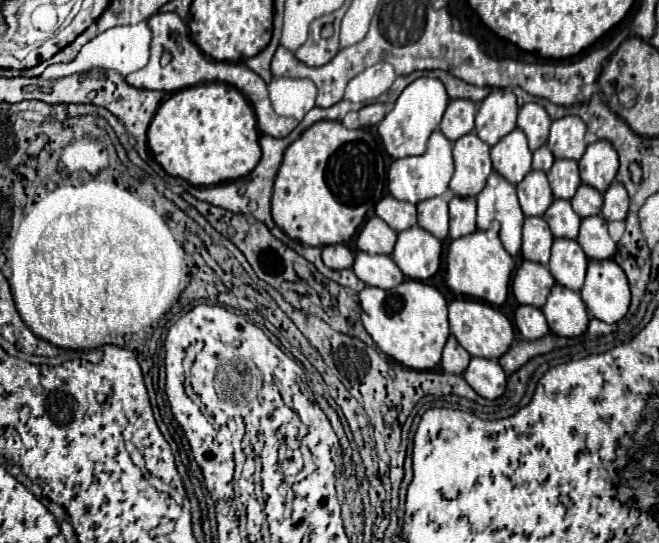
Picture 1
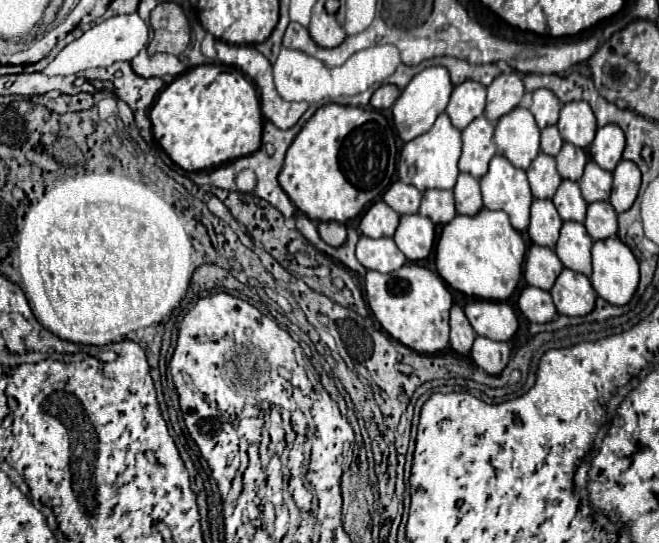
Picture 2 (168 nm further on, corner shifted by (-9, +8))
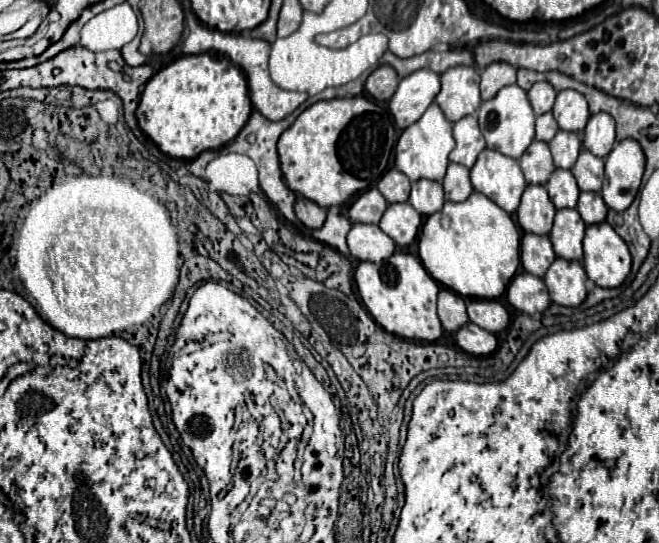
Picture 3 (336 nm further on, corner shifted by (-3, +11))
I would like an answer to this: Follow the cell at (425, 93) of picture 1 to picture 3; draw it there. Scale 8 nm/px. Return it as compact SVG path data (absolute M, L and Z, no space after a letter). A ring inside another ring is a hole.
M417 69L417 73L403 77L395 95L389 101L389 109L395 117L395 123L401 129L415 123L433 103L439 89L439 75L431 69Z

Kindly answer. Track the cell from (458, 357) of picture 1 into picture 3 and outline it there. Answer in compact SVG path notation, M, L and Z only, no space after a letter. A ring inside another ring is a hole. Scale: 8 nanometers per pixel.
M441 289L439 299L437 299L437 313L441 319L441 325L447 333L455 333L461 325L465 325L467 311L465 311L465 301L461 295L453 293L451 289Z

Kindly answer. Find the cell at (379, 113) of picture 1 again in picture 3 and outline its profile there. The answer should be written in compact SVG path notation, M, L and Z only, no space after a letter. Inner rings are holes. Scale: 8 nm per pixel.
M379 65L365 81L365 91L377 101L387 101L395 93L399 77L391 65Z

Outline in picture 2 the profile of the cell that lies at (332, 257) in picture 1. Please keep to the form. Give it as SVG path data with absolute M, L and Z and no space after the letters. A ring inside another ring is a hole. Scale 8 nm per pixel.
M323 222L323 224L317 224L317 230L319 230L321 238L333 248L339 248L339 244L343 244L343 240L347 240L347 228L343 224Z

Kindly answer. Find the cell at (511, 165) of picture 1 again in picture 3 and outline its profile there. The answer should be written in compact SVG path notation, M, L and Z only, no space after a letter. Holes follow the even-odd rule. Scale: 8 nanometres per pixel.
M507 85L497 93L497 97L483 101L479 107L479 129L489 149L495 149L507 157L519 159L535 139L535 113L533 113L533 107L529 105L527 93L519 85Z

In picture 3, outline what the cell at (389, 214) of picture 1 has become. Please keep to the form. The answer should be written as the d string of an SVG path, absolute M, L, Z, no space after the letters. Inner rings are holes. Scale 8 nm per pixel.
M387 171L377 183L377 189L383 193L387 203L403 203L409 199L409 179L401 171Z

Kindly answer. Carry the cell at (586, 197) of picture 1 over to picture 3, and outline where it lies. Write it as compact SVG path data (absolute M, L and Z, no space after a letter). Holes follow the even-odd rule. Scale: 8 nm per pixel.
M583 149L579 153L577 163L571 167L571 173L577 179L577 185L581 191L601 191L601 183L603 183L603 165L605 161L593 153L589 153L587 149Z

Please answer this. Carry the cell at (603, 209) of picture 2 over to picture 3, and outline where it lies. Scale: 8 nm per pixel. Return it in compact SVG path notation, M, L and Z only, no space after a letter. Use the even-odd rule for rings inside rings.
M583 191L577 201L577 211L587 225L601 223L607 217L607 205L599 193L585 193Z

